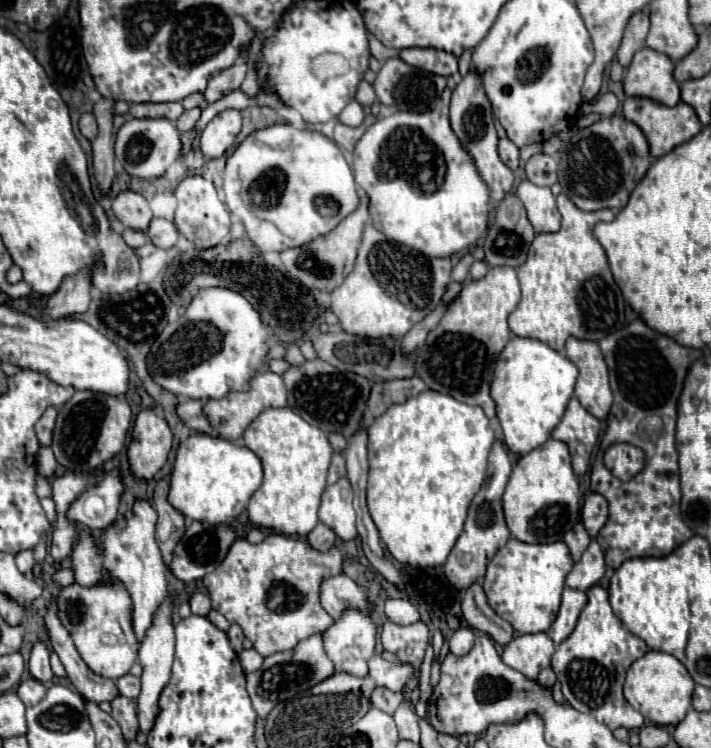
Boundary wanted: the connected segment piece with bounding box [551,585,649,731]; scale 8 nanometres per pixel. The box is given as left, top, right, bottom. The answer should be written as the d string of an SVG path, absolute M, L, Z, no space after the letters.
M595 585L587 591L589 603L579 615L575 631L557 647L551 667L561 683L561 691L571 707L577 711L593 715L597 721L605 723L611 731L625 727L625 729L639 729L643 725L643 715L637 713L623 697L623 681L629 665L643 657L649 647L643 639L633 635L623 623L615 617L609 593L601 585Z

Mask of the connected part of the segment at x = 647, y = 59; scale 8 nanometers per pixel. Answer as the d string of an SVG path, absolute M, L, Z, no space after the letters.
M649 47L639 49L627 69L627 77L623 79L625 95L649 97L669 107L677 105L681 91L679 83L673 79L673 69L675 63L667 55Z

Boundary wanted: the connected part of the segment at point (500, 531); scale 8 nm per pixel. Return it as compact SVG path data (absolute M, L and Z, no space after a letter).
M497 439L493 443L491 453L489 453L487 477L485 477L479 493L475 495L475 499L469 505L469 517L465 521L465 529L459 535L453 551L449 553L449 557L445 561L445 567L443 567L447 579L451 581L451 585L455 585L459 589L469 587L479 577L483 577L485 569L487 569L487 563L493 559L497 549L501 549L501 545L505 545L511 539L511 533L505 525L503 507L501 507L501 495L505 491L509 475L511 475L511 461L509 461L509 455L507 455L507 449L505 449L503 441Z

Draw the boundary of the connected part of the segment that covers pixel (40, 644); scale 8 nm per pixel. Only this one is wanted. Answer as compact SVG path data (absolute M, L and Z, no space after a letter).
M37 641L33 645L31 657L29 657L29 671L41 683L53 681L53 671L49 665L49 649L47 649L45 641Z

